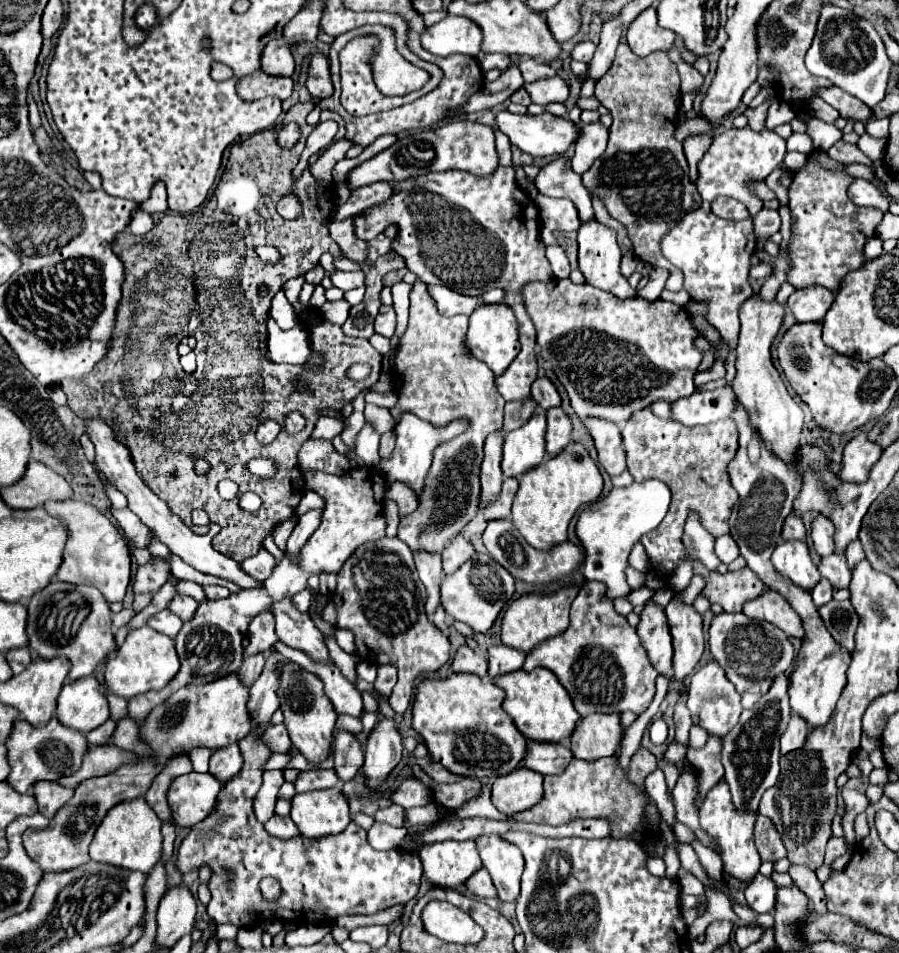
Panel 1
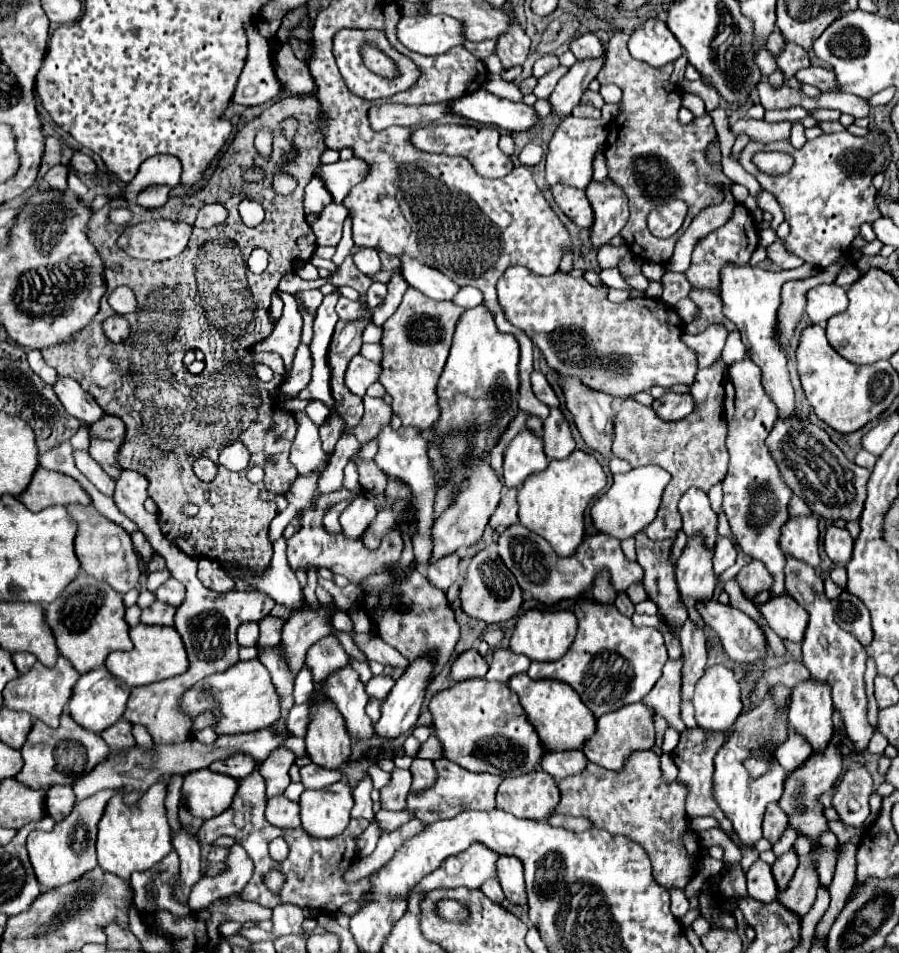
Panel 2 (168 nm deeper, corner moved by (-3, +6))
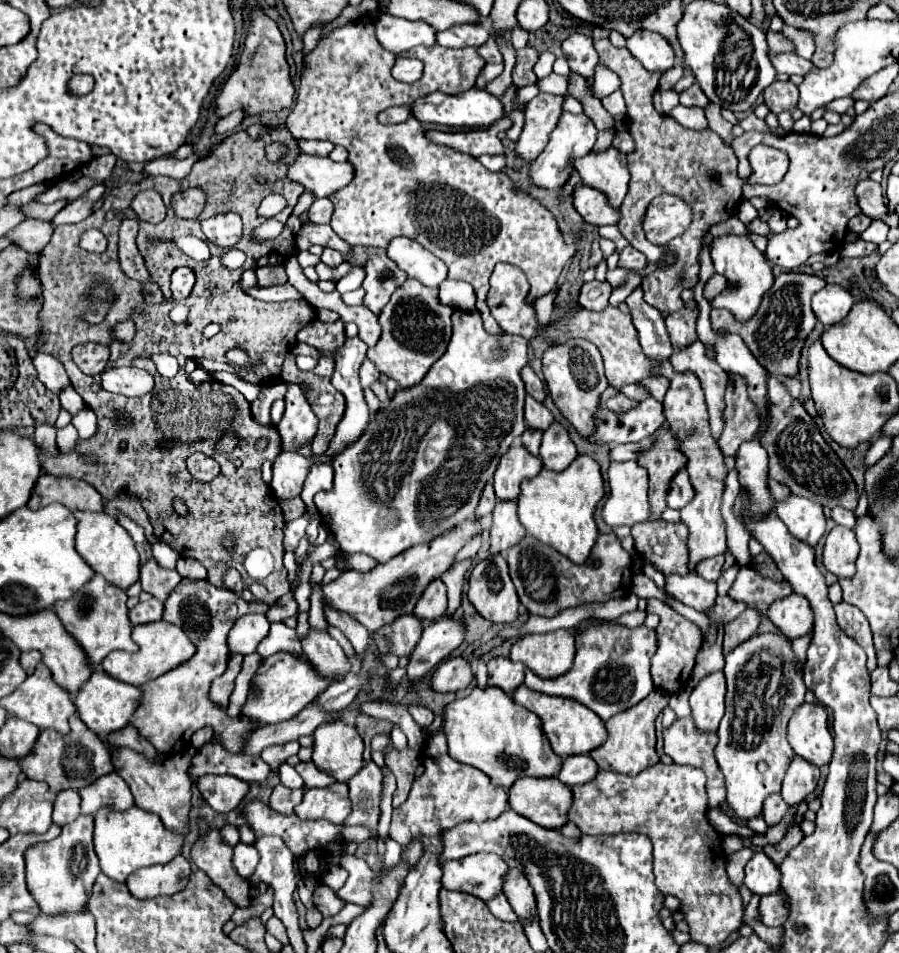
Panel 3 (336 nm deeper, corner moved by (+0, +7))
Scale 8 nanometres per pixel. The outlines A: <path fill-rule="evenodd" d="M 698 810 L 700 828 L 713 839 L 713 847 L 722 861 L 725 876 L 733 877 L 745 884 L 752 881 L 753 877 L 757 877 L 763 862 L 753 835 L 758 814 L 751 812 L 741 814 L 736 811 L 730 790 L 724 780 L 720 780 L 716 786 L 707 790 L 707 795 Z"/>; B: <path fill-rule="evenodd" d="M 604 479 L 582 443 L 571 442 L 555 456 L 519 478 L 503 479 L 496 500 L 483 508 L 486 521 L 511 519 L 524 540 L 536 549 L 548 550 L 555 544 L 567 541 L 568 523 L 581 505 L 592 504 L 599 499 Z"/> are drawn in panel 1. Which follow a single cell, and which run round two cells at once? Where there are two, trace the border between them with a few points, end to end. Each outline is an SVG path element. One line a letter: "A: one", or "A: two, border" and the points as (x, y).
A: one
B: two, border (519, 478), (518, 488), (510, 505), (511, 518)

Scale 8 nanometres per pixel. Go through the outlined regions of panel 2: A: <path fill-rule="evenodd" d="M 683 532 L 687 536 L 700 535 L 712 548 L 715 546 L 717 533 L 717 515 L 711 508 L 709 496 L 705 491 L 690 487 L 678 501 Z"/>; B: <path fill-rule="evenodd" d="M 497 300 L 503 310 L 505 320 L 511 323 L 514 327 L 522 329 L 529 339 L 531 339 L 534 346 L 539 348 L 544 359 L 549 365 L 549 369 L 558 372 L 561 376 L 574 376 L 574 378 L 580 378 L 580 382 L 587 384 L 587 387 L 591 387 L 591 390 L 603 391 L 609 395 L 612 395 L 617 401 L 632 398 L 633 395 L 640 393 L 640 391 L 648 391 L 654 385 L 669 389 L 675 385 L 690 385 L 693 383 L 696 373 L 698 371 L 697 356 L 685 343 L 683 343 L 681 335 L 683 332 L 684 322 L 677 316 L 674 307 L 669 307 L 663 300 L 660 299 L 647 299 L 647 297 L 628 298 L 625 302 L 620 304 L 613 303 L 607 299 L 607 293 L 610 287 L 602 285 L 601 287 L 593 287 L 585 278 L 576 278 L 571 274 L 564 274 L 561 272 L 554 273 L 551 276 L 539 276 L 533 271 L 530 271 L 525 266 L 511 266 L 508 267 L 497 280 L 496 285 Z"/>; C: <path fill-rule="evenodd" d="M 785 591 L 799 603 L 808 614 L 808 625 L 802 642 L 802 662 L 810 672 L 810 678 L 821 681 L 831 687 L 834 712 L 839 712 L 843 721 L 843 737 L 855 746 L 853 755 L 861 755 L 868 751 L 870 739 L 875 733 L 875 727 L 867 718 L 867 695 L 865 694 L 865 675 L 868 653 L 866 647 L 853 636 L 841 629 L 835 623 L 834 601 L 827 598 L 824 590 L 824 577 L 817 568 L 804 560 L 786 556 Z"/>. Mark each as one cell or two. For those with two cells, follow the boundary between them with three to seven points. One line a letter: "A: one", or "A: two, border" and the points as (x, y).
A: one
B: one
C: one

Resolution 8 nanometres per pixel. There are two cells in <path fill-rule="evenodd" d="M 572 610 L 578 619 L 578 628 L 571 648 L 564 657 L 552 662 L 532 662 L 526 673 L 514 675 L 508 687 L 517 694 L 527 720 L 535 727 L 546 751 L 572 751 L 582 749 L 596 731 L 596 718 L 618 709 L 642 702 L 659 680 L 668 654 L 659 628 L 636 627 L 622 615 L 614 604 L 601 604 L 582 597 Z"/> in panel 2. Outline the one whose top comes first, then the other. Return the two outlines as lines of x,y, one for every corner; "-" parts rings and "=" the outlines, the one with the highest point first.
582,597
574,605
577,605
572,610
578,619
578,628
571,648
561,659
532,662
526,671
529,678
567,683
595,718
642,702
659,680
668,658
659,628
636,627
614,604
601,604
=
526,673
514,675
508,687
517,694
527,720
535,727
546,751
582,749
596,731
596,718
571,686
555,680
534,680

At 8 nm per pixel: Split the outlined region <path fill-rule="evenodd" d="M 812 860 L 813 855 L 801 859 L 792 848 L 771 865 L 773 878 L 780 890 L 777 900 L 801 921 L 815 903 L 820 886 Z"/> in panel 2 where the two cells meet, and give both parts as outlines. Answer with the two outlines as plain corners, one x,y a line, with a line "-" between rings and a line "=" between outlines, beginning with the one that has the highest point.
793,848
787,853
777,857
775,863
771,865
773,878
777,882
780,891
786,890
787,885
791,881
792,875
795,874
797,866
799,866
801,858
796,856
=
813,855
800,860
786,890
780,891
777,897
779,903
795,913
801,921
815,903
820,886
812,860

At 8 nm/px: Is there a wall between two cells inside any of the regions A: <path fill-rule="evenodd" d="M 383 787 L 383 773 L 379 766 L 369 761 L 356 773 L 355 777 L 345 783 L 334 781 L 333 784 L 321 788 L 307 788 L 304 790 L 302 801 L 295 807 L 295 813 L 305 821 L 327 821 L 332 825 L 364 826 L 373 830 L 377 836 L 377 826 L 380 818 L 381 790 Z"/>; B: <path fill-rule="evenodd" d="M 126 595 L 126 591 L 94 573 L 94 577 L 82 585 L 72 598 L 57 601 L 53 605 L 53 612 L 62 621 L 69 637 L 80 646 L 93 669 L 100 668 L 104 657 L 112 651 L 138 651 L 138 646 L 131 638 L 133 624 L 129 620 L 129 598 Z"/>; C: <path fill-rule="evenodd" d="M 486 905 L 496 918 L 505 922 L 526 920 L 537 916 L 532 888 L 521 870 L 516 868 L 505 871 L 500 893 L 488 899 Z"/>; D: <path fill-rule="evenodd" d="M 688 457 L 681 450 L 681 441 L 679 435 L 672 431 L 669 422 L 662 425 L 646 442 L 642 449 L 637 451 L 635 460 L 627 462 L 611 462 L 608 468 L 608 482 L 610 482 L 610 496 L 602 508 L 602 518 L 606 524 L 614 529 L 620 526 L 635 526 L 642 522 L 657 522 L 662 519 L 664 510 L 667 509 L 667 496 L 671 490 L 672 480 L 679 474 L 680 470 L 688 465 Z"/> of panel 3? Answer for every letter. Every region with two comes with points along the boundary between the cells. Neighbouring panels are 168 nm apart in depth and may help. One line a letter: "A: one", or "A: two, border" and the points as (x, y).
A: two, border (347, 783), (351, 810), (343, 824)
B: one
C: two, border (501, 890), (509, 904), (519, 918)
D: two, border (634, 461), (641, 465), (648, 475), (648, 504), (650, 513), (646, 518), (647, 520)

